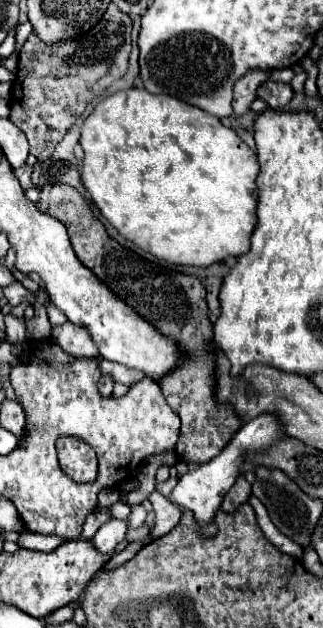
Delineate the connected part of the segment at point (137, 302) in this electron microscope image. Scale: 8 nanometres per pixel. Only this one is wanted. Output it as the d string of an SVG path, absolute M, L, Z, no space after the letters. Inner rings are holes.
M50 183L42 187L36 207L66 225L76 257L84 267L88 267L114 295L126 301L138 315L150 321L162 335L168 335L180 343L186 359L176 371L162 377L160 381L168 405L182 419L176 457L194 465L206 463L216 457L228 445L232 435L242 427L242 421L228 403L218 403L214 399L214 355L210 353L212 323L208 321L206 291L200 279L170 271L158 263L150 263L134 251L118 245L106 233L100 219L92 213L88 201L70 185Z

